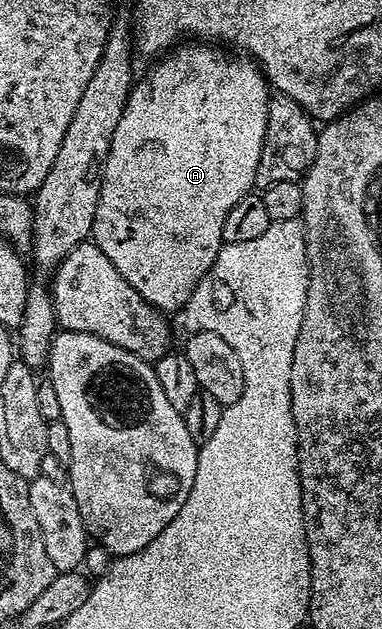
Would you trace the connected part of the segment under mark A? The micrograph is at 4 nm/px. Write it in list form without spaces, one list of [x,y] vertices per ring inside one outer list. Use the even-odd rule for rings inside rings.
[[[213,43],[178,44],[150,65],[153,66],[146,71],[145,78],[142,81],[140,78],[129,90],[129,98],[123,107],[123,119],[119,119],[119,127],[115,127],[115,135],[111,135],[99,203],[95,207],[91,240],[100,247],[103,255],[107,255],[107,259],[111,259],[111,263],[115,263],[115,271],[119,271],[119,275],[123,275],[123,279],[127,279],[127,283],[131,283],[131,287],[135,287],[135,291],[139,291],[139,295],[143,295],[147,303],[151,303],[166,315],[172,315],[176,309],[177,312],[184,310],[195,287],[215,263],[223,244],[223,222],[231,212],[231,207],[235,207],[235,203],[239,203],[243,195],[254,192],[259,171],[259,155],[263,151],[263,135],[267,131],[267,103],[271,96],[271,86],[256,61],[246,59],[236,52],[226,51]]]

